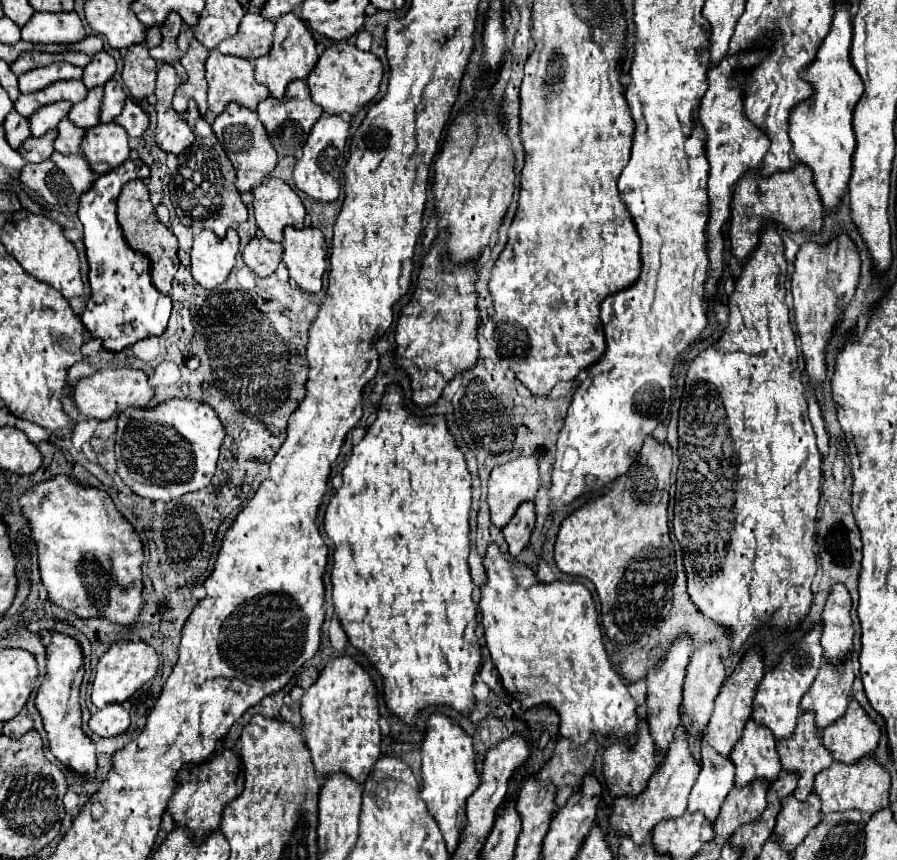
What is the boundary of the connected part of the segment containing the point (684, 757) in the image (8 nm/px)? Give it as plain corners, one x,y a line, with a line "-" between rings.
680,722
676,726
674,732
674,740
668,746
660,766
656,768
656,772
650,776
648,786
636,794
636,796
620,796
614,802
614,810
610,816
610,824
614,830
618,830
620,834
628,834
632,836
632,840
636,844
642,844
644,840
648,840
652,828
656,826
656,822
662,822
664,818
676,818
680,814
686,812
686,802
688,802
688,794
694,786
694,780
698,778
700,766
692,756
690,744
688,744
688,730
686,726

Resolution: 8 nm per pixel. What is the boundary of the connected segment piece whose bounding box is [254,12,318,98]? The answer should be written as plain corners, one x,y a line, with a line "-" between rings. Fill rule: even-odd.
288,12
284,16
280,16
276,20
276,30
274,30
274,46
272,50
256,60
256,70
254,76
260,84
264,84
270,90
270,96
282,98
286,84
292,80
302,80
306,78
312,68
318,62
318,52
316,52
316,40
312,38
312,34
308,32
306,24
294,14

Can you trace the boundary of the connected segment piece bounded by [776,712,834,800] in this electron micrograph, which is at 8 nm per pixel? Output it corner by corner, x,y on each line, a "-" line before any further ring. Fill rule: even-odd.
804,712
798,718
794,734
786,740
778,740
776,750
780,754
782,768
798,774
798,788
794,790
798,800
806,800
814,788
816,774
828,768
834,760
820,740
814,712

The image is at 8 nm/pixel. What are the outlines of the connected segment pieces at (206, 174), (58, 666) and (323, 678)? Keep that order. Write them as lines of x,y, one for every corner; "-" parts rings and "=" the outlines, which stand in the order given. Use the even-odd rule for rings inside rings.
196,102
188,104
186,120
196,134
196,144
178,156
178,168
170,178
170,196
184,226
194,230
210,228
216,236
224,236
230,226
238,226
248,218
248,210
240,200
240,192
234,186
234,166
218,142
210,122
198,112
=
50,632
50,644
46,646
46,676
36,694
36,708
42,716
44,730
48,734
52,754
68,768
78,774
90,776
96,770
96,744
82,732
82,712
78,700
72,700
72,680
82,666
82,648
80,644
62,632
=
352,656
330,660
320,670
318,680
302,696
304,742
312,752
312,762
320,778
334,772
346,772
358,782
364,782
376,758
380,756
380,726
378,726
378,690
368,674

